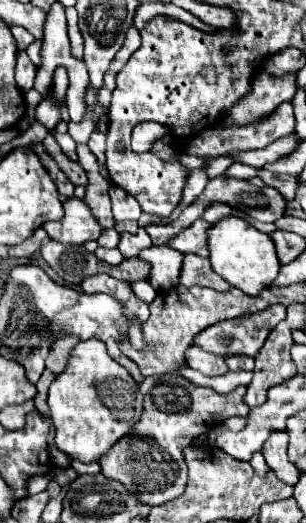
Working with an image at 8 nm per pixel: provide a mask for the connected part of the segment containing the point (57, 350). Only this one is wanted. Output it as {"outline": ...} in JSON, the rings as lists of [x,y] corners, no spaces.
{"outline":[[[62,337],[62,339],[54,341],[54,345],[52,345],[52,349],[50,349],[50,355],[46,357],[46,367],[48,367],[54,375],[58,375],[58,373],[62,373],[62,371],[66,369],[68,359],[70,359],[70,351],[72,351],[72,347],[74,347],[76,343],[78,343],[76,337]]]}

